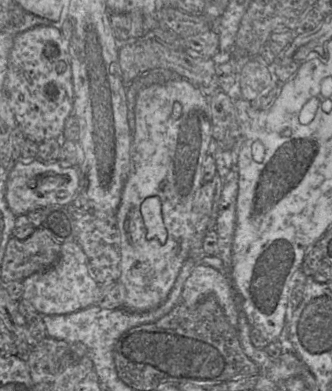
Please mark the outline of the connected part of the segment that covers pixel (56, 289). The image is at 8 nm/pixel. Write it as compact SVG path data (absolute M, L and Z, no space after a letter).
M76 241L61 244L60 256L49 269L37 272L23 281L23 299L43 315L73 313L96 304L100 285L90 273L87 256Z

